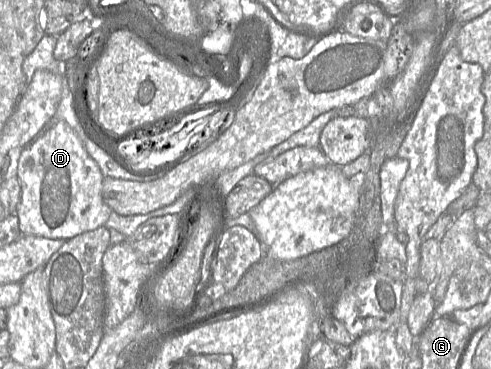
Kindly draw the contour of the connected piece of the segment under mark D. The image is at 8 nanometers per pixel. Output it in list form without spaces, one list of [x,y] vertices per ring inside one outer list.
[[[58,121],[21,150],[17,164],[21,198],[16,216],[22,235],[68,240],[104,226],[111,208],[102,198],[104,176],[75,131]]]

